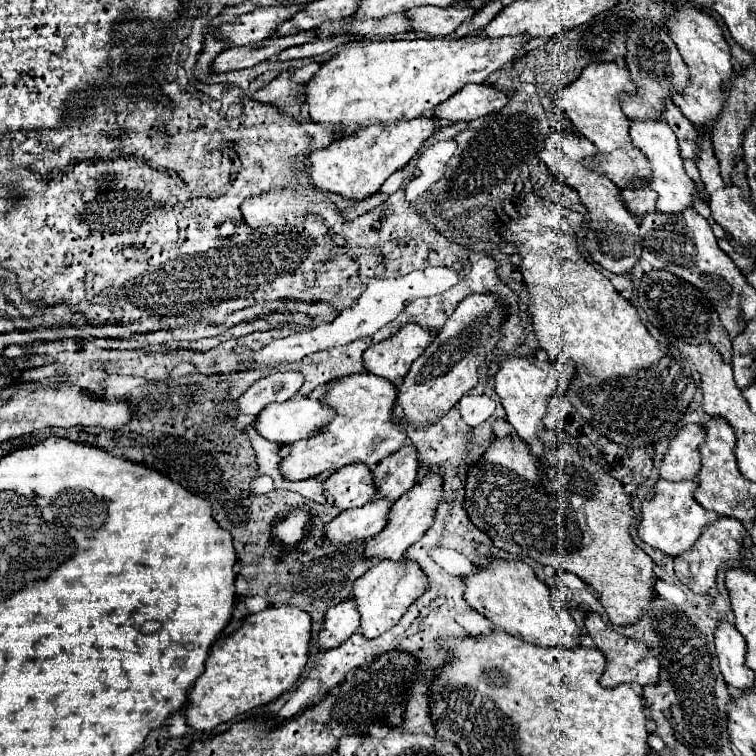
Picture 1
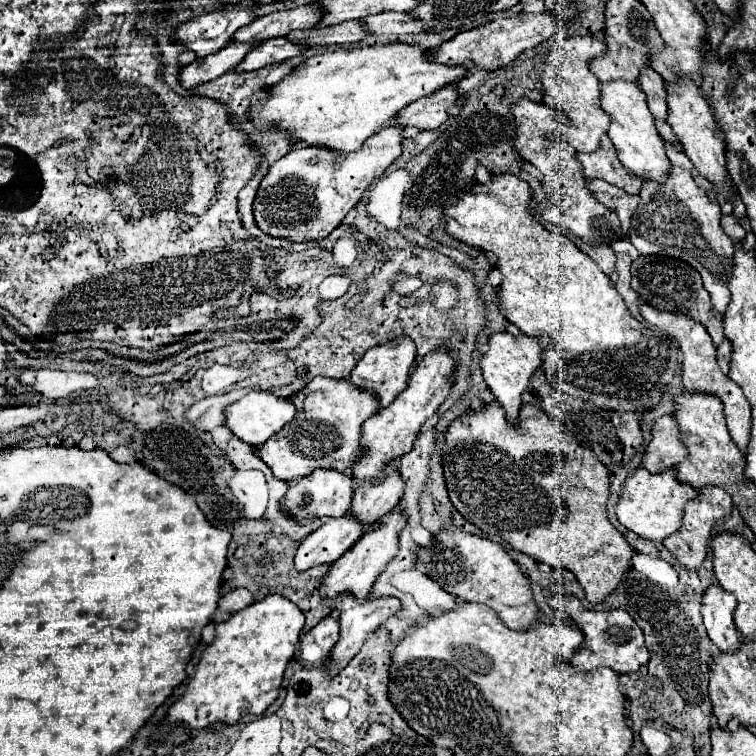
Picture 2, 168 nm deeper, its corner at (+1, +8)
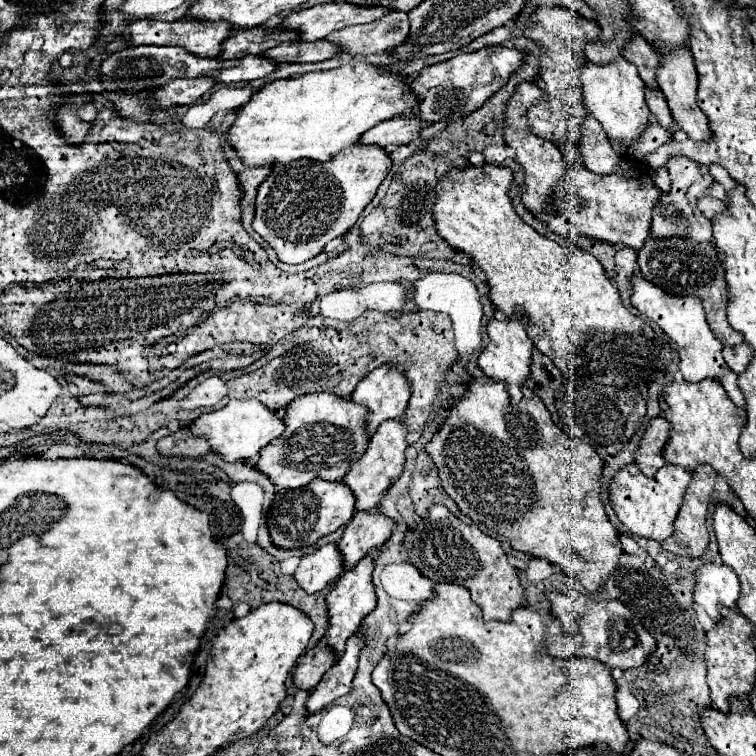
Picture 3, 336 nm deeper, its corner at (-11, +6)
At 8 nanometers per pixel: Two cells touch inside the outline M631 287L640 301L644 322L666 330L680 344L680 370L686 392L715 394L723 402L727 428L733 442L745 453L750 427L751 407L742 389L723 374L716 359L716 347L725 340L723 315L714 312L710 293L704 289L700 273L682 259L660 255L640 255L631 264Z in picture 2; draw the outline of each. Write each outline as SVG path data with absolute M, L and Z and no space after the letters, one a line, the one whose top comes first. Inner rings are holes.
M640 255L636 260L632 261L630 273L631 287L637 292L641 301L652 304L657 310L680 313L697 320L700 325L704 326L704 329L706 329L708 334L710 334L710 338L715 347L718 347L719 344L725 340L723 315L714 312L710 293L704 289L700 273L698 273L690 264L683 262L682 259L671 258L664 255Z
M640 301L639 312L644 322L648 322L648 324L660 328L660 330L666 330L668 334L674 336L674 340L680 344L680 370L678 373L681 376L684 389L690 393L706 392L715 394L722 400L730 437L742 453L745 453L752 425L751 407L742 389L727 374L723 374L716 359L716 347L713 345L710 334L704 329L704 326L684 314L657 310L646 301Z

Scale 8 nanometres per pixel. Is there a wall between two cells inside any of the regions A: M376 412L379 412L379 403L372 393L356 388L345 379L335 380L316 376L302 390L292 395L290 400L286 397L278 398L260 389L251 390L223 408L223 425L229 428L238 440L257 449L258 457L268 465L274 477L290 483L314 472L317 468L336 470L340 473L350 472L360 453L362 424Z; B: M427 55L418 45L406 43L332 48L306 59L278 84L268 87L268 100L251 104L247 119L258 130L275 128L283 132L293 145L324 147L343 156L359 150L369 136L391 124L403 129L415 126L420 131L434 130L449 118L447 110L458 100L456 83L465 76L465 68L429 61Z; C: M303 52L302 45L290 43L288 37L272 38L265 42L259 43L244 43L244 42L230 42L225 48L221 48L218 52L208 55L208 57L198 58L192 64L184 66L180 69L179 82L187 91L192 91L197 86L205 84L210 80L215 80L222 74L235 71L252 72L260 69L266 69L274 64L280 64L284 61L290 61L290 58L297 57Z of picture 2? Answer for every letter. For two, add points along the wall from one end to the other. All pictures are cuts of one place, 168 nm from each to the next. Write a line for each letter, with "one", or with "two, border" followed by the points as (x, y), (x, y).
A: two, border (290, 399), (295, 407), (295, 416), (257, 449)
B: two, border (455, 84), (453, 82), (449, 83), (433, 93), (411, 101), (392, 119), (392, 123)
C: two, border (257, 44), (243, 57), (233, 70)

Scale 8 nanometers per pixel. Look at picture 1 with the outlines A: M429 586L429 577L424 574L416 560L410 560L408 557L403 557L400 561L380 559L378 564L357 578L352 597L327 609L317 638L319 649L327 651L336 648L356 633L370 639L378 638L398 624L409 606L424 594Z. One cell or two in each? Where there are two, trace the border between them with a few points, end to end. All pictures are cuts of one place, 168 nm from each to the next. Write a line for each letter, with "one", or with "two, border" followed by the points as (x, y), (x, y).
A: two, border (353, 596), (357, 613), (360, 616), (358, 632)

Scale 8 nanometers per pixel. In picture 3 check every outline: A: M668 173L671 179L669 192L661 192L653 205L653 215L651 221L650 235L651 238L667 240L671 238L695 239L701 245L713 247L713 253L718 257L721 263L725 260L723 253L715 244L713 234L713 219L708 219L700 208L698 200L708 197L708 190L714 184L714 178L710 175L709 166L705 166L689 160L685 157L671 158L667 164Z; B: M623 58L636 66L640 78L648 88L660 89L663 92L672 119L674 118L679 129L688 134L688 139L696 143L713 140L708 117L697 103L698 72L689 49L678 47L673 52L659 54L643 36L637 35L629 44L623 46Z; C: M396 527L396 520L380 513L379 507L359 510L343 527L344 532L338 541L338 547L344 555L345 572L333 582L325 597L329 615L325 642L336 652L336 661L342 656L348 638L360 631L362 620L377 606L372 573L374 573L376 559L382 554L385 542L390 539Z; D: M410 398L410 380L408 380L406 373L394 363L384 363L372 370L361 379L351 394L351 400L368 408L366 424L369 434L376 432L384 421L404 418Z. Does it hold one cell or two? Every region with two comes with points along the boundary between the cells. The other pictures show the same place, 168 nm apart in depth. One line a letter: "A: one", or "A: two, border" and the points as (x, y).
A: one
B: two, border (660, 54), (659, 66), (656, 71), (656, 81), (659, 88)
C: two, border (382, 547), (379, 546), (372, 549), (352, 567), (345, 569)
D: one

